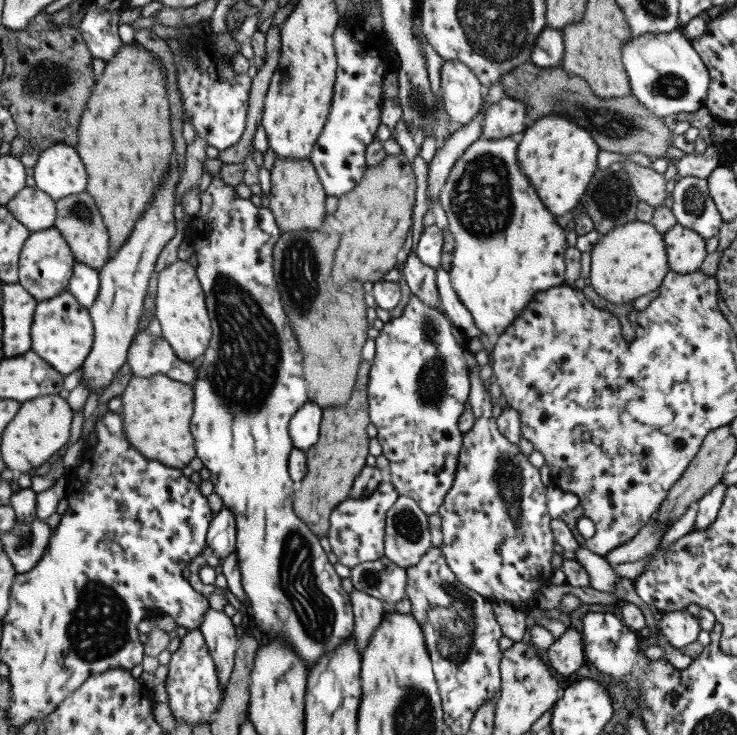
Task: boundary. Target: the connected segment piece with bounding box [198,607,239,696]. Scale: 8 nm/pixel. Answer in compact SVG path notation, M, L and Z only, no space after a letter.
M209 607L198 630L204 635L205 643L207 644L210 656L213 658L214 664L216 665L216 672L219 676L219 686L224 688L225 696L225 689L227 688L230 675L232 674L235 665L235 652L239 647L239 638L236 637L236 626L232 623L230 617L228 617L224 611L218 611Z

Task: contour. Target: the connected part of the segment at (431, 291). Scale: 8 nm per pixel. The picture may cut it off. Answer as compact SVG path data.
M411 251L404 263L403 276L408 282L412 295L418 297L424 305L430 308L441 309L435 271L431 266L424 264L415 252Z

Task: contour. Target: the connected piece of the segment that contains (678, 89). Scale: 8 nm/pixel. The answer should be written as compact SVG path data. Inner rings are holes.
M681 29L631 37L623 44L621 55L630 80L631 94L656 116L664 118L680 112L695 113L703 107L703 100L708 94L710 73Z

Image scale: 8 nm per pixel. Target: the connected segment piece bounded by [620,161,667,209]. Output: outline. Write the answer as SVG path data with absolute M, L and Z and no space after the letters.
M620 161L625 167L622 170L634 186L636 196L652 208L664 205L666 182L664 174L658 173L633 161Z

